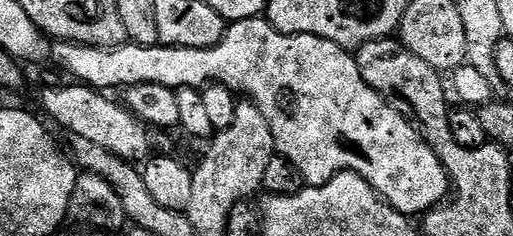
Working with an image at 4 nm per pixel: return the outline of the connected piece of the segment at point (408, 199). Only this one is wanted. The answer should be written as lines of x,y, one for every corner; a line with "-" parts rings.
256,16
229,22
226,32
212,45
77,45
61,40
55,45
52,57
74,76
71,78
75,82
94,89
114,91
110,89
121,90
128,85
152,82
177,91
182,86
198,89
217,83
227,85
231,91
239,94
242,92
268,121
277,156
288,159
292,167
300,171
307,186
328,183
337,173
359,173
383,201
411,219
437,209
451,192
446,166
438,157
438,152
422,136
417,124
407,114
406,118
401,108
368,87
360,75
357,60
326,37
311,33
281,33
269,20

